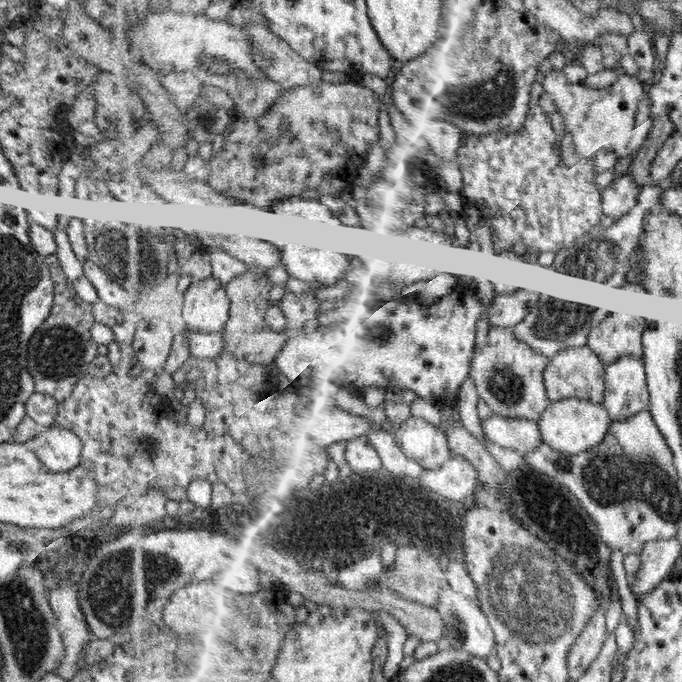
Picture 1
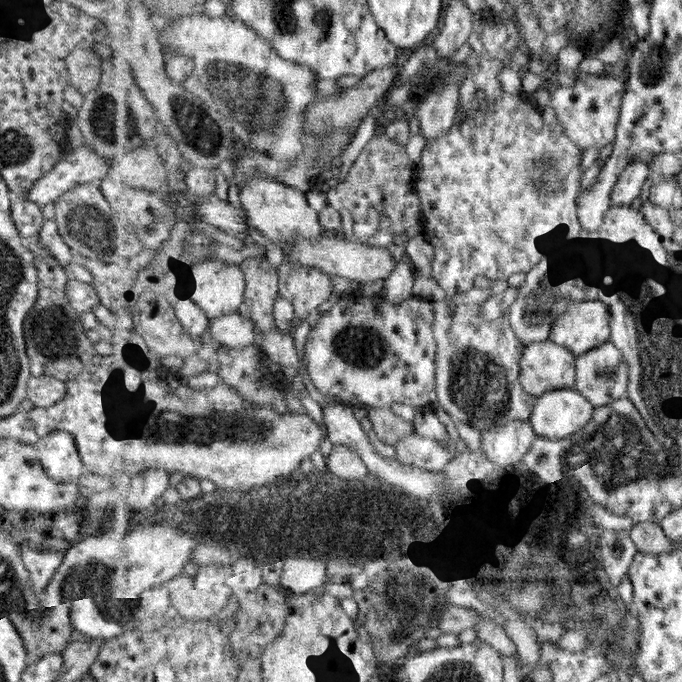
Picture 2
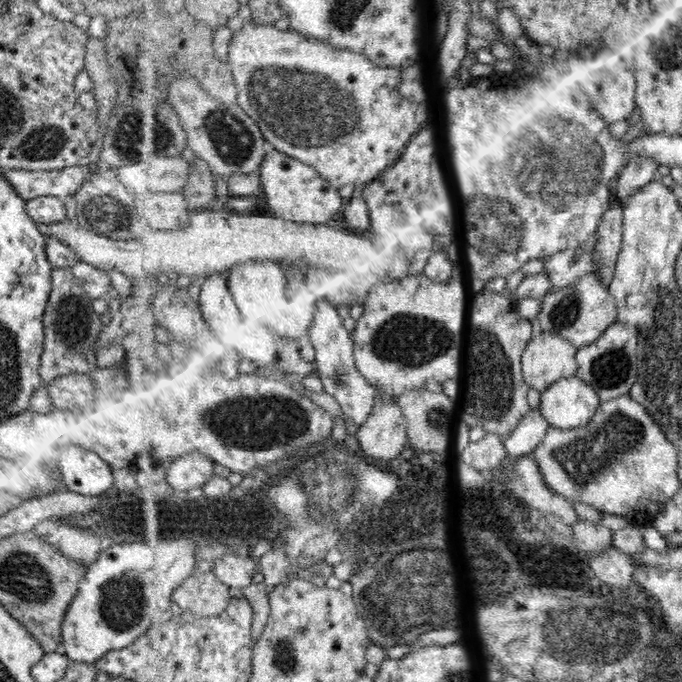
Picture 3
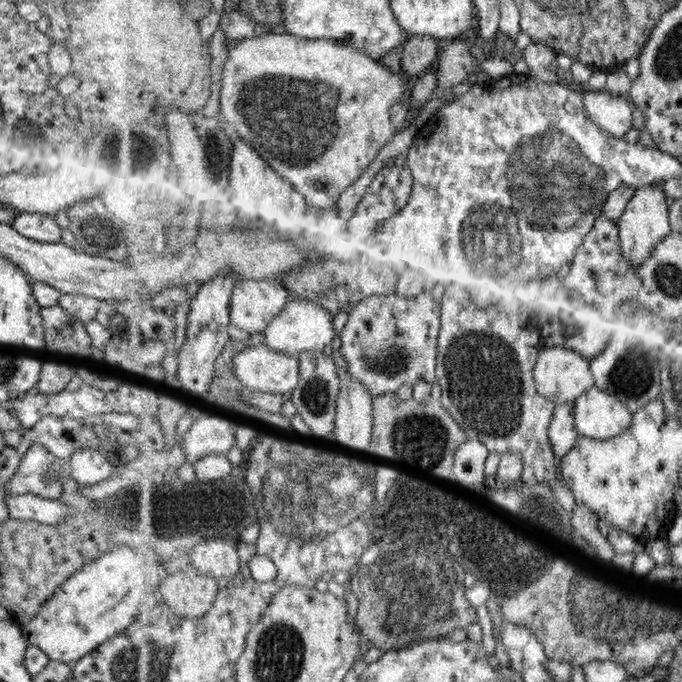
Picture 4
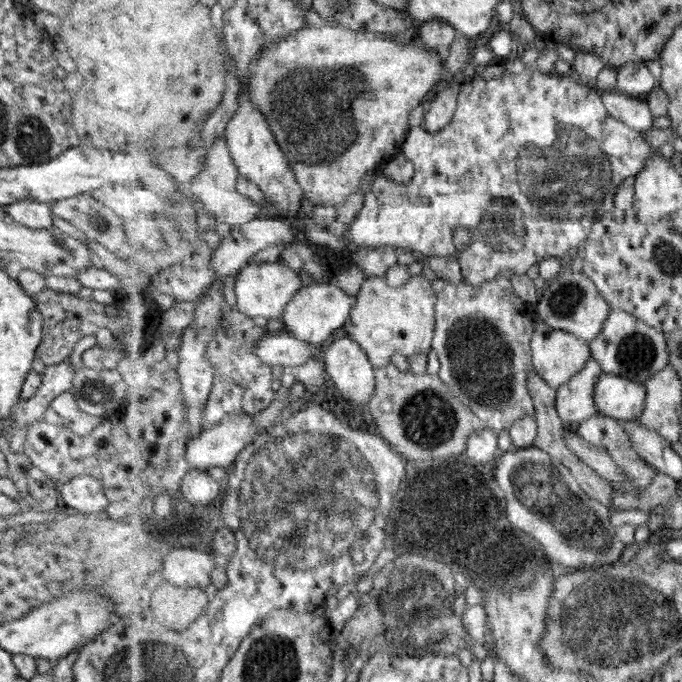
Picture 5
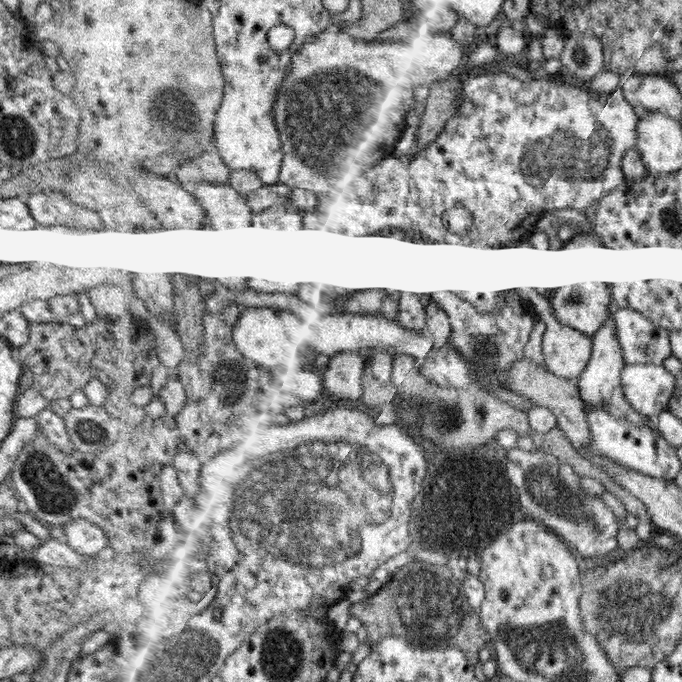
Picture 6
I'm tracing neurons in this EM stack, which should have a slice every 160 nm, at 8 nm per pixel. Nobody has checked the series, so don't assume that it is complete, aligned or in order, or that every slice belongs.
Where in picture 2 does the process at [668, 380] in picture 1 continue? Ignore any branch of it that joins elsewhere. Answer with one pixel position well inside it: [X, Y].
[670, 382]

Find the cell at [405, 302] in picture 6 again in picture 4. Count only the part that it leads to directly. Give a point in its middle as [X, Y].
[391, 341]

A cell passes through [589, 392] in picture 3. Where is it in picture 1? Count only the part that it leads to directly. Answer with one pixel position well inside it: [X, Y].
[572, 426]

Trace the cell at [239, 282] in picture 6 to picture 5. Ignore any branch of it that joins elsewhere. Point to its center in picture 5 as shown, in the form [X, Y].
[217, 187]

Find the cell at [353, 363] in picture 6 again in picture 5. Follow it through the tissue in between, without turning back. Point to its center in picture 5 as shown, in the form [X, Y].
[347, 363]

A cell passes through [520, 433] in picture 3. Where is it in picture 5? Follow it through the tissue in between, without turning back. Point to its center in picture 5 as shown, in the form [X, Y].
[576, 399]

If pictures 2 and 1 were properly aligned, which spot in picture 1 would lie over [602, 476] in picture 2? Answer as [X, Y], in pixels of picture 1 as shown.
[596, 495]

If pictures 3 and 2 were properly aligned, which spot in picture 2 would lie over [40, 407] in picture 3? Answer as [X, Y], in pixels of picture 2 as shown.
[29, 403]

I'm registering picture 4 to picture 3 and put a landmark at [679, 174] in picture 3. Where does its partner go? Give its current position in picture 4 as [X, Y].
[665, 194]

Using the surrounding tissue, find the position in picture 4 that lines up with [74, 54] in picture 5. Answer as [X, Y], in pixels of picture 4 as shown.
[66, 59]

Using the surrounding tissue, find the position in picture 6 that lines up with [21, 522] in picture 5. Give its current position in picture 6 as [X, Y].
[10, 551]

